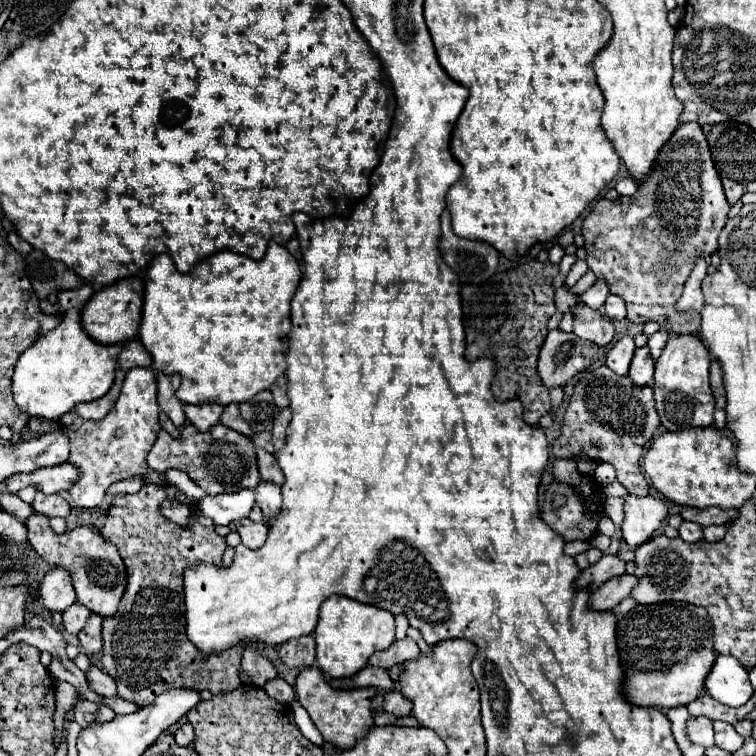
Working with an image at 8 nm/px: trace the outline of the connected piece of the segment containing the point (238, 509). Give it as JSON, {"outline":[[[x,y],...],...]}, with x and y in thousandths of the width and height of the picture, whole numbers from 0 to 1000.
{"outline":[[[332,647],[313,649],[313,652],[292,652],[292,655],[274,655],[263,663],[263,681],[282,687],[287,694],[303,694],[308,689],[324,687],[337,668],[336,651]]]}

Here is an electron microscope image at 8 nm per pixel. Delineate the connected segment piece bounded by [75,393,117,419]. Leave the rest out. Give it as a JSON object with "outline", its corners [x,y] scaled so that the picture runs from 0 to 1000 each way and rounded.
{"outline":[[[142,520],[139,525],[134,525],[128,530],[120,530],[120,533],[112,533],[112,536],[99,538],[99,544],[110,554],[136,554],[136,549],[142,549],[142,544],[152,536],[152,528],[155,525],[147,525],[147,520]]]}

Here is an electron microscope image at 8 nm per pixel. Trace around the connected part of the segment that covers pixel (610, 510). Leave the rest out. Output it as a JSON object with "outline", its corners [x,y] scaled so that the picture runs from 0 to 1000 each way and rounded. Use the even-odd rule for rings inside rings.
{"outline":[[[803,657],[800,660],[800,681],[813,692],[824,692],[824,657]]]}

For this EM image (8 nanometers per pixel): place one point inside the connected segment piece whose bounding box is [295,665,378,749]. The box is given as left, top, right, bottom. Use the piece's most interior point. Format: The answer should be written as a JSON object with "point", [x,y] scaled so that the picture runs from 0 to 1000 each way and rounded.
{"point":[452,948]}

